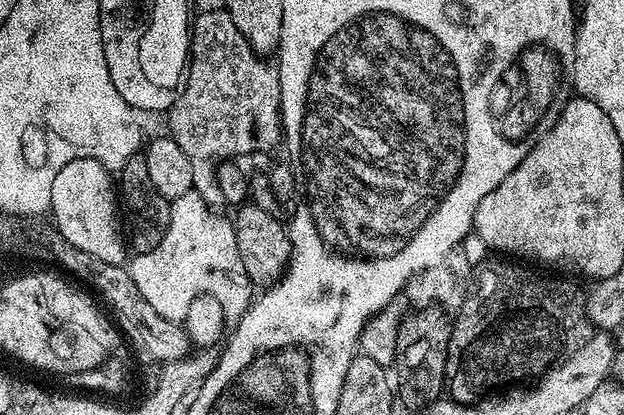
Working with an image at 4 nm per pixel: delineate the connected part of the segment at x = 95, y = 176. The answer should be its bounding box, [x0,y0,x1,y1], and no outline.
[51,159,126,262]

